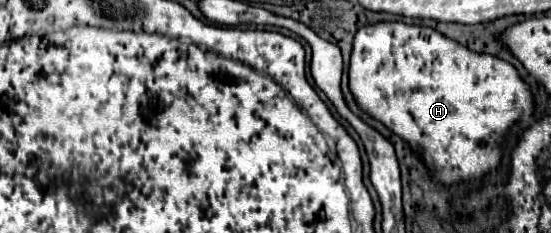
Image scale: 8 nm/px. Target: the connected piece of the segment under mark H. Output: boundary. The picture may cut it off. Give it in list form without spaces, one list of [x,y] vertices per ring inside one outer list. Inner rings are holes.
[[[379,22],[357,30],[349,66],[349,88],[357,104],[407,140],[435,170],[435,180],[445,186],[479,178],[499,166],[505,130],[517,118],[533,112],[533,96],[509,62],[489,54],[473,54],[431,28],[407,26],[403,22]]]

